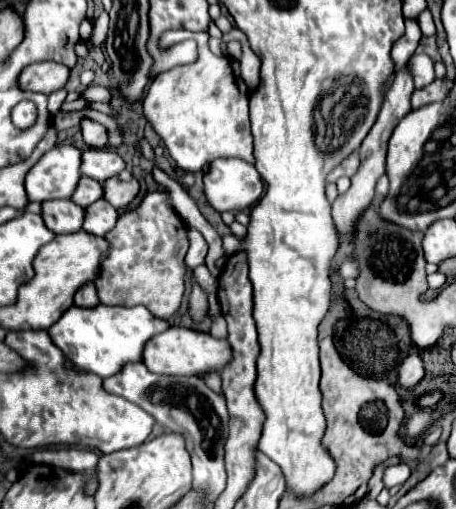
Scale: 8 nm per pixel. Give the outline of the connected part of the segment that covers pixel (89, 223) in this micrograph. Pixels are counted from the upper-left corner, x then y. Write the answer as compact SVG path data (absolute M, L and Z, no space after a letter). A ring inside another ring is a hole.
M100 199L96 201L96 205L88 205L88 209L84 209L82 229L92 235L104 237L116 225L116 219L118 219L118 211L112 205L108 205L108 201Z

